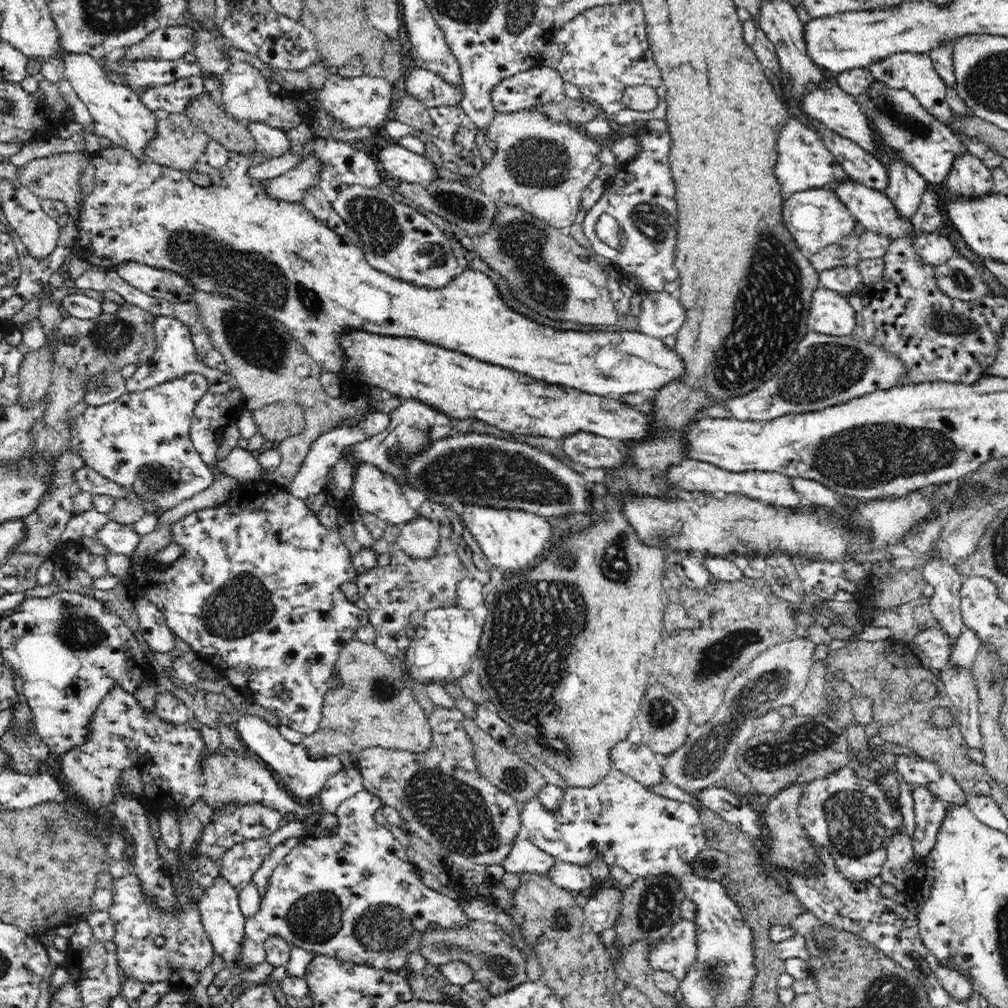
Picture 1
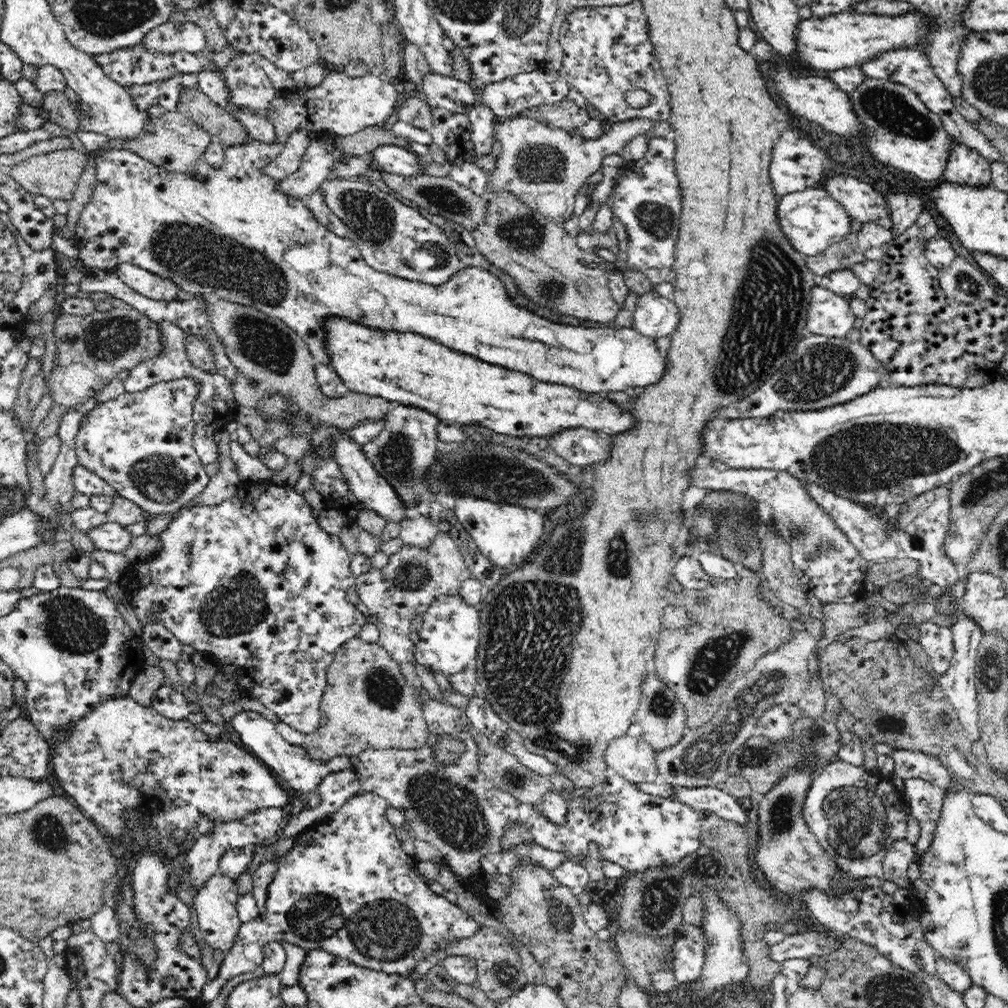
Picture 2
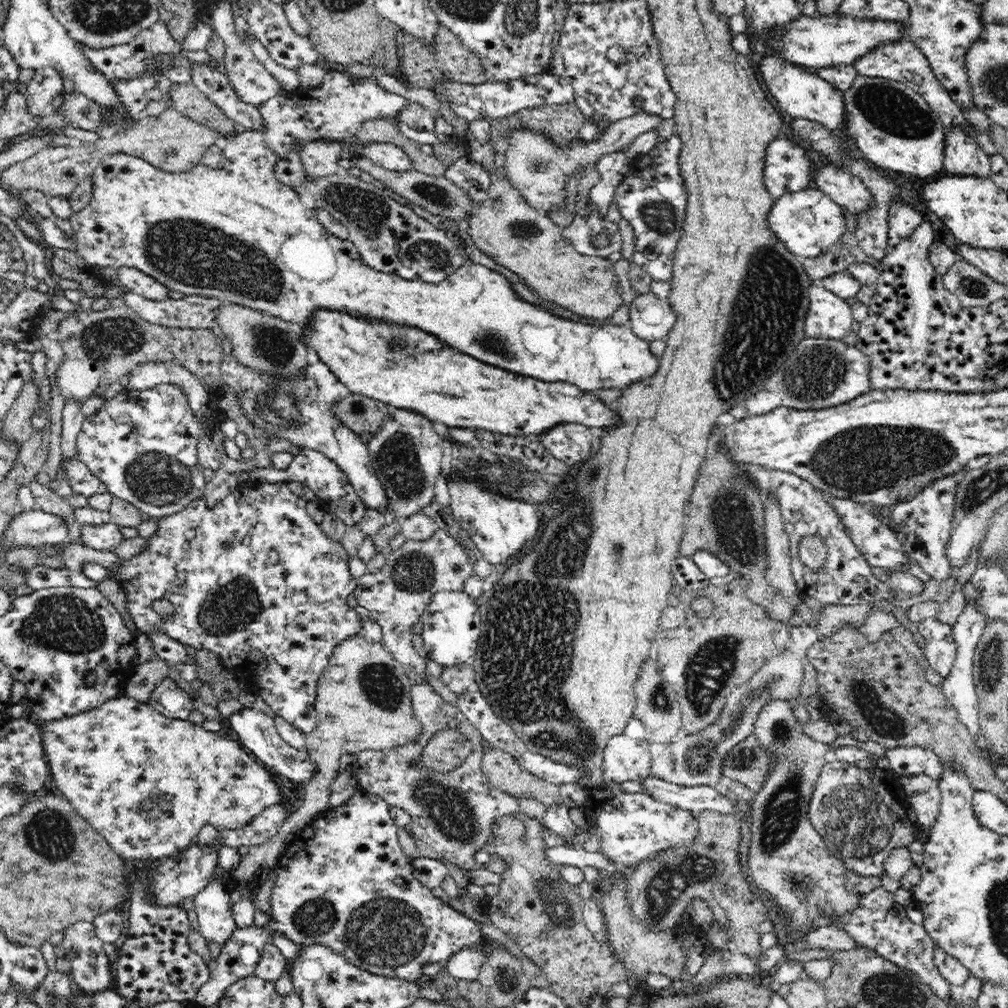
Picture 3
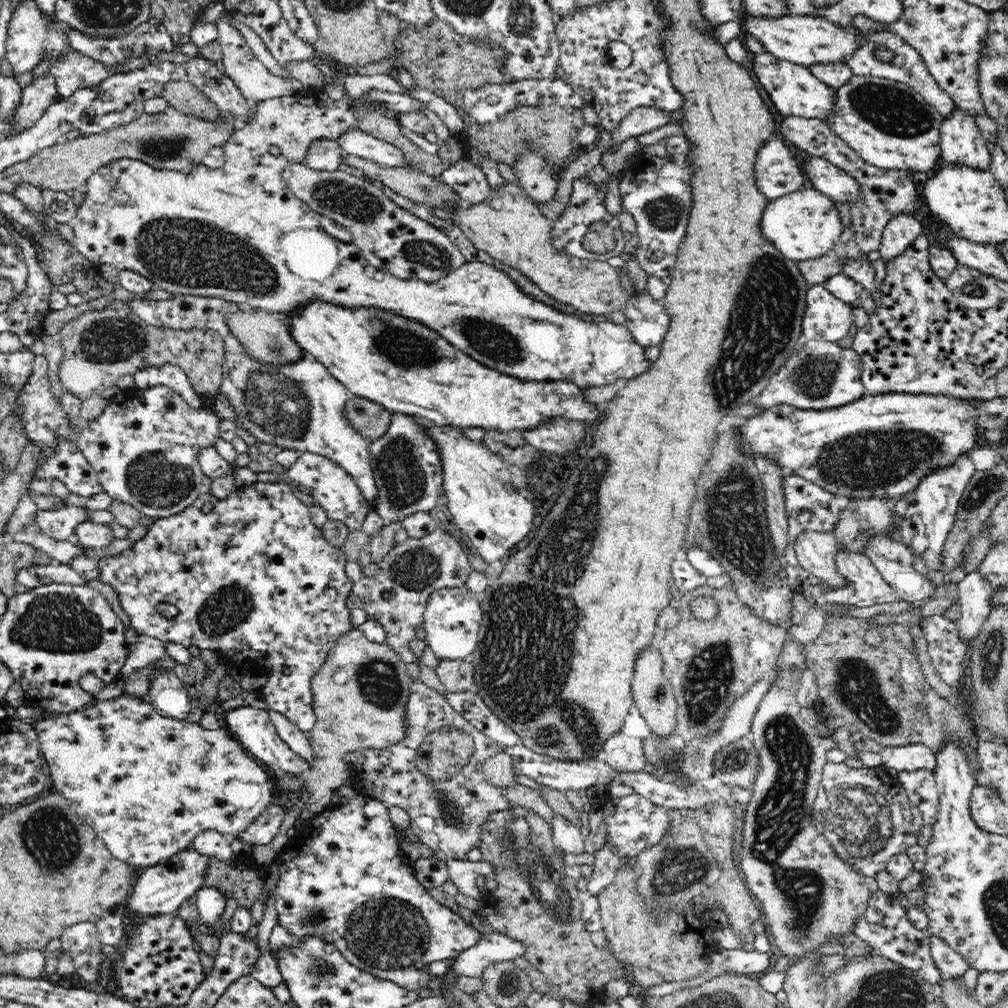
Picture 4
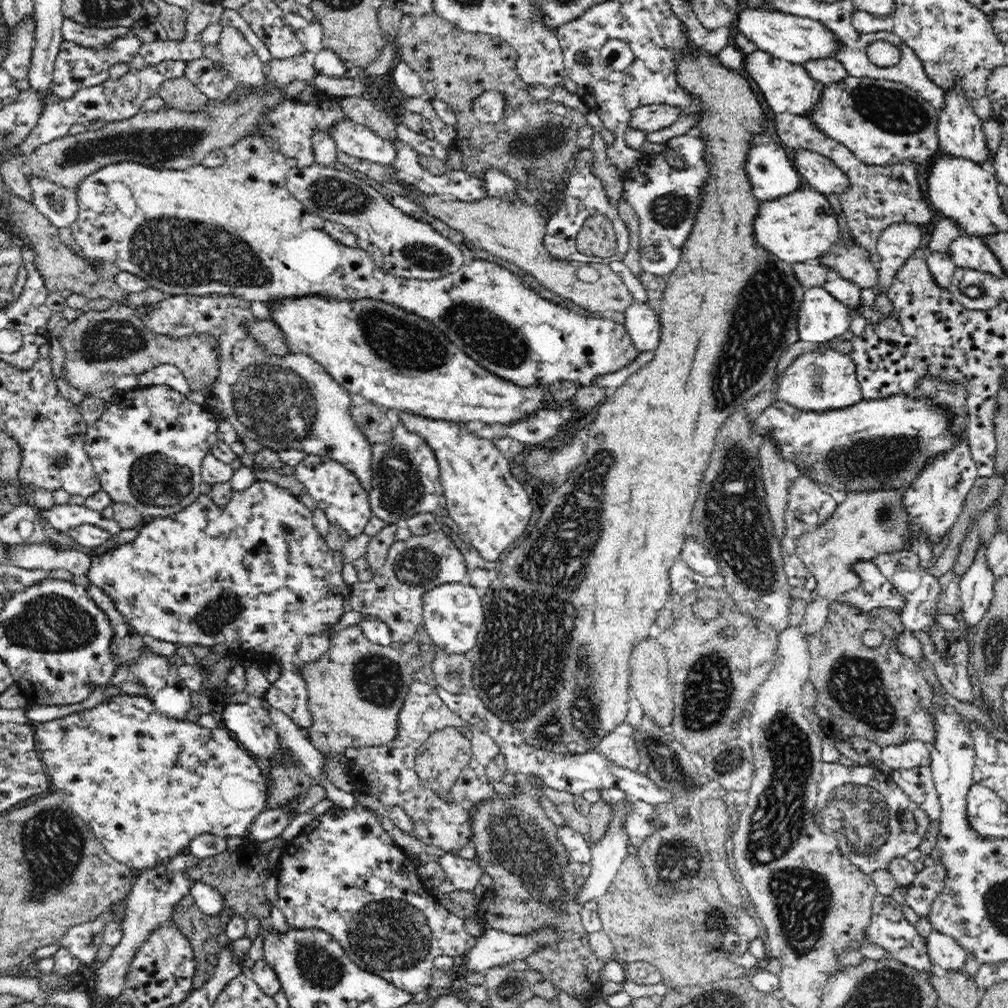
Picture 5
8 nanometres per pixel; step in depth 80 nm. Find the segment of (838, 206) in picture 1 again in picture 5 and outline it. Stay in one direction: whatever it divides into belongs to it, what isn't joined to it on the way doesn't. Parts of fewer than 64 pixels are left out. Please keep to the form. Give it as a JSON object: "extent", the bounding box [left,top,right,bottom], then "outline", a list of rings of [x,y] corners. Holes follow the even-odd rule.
{"extent":[756,186,840,264],"outline":[[[804,186],[774,201],[764,201],[756,222],[758,243],[782,260],[794,264],[814,262],[840,242],[839,217],[826,195]]]}

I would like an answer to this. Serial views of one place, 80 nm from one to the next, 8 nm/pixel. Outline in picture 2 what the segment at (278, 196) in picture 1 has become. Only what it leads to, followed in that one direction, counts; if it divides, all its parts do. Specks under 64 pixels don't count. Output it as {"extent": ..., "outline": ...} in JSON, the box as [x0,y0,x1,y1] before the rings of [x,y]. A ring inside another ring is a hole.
{"extent":[274,142,332,200],"outline":[[[320,142],[309,144],[306,156],[301,156],[298,168],[274,182],[274,191],[293,200],[302,200],[310,192],[318,189],[320,184],[329,178],[332,168],[332,157],[326,150],[328,146]]]}

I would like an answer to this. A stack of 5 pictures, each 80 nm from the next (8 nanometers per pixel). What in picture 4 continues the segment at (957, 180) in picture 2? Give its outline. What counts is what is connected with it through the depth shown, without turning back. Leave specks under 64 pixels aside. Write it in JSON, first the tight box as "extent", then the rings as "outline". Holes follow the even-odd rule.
{"extent":[941,111,991,171],"outline":[[[956,111],[941,124],[942,165],[988,171],[991,165],[991,151],[984,145],[982,138],[972,117],[966,117],[963,111]]]}

